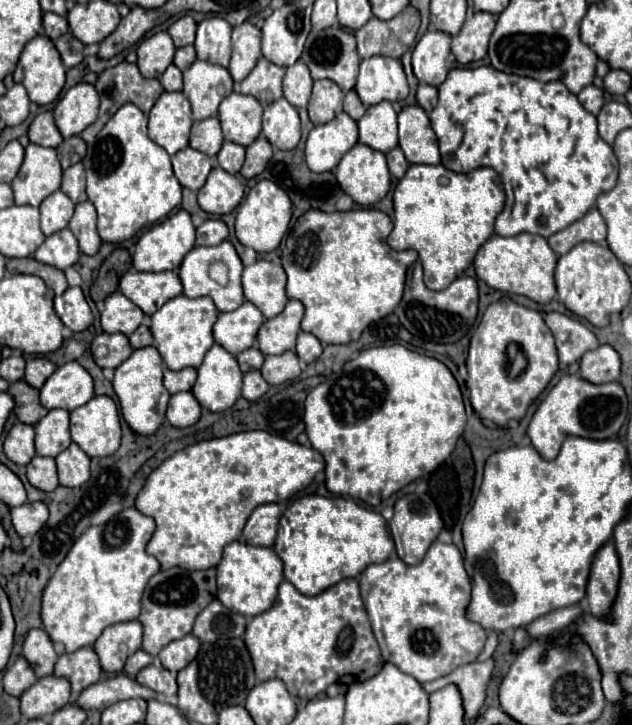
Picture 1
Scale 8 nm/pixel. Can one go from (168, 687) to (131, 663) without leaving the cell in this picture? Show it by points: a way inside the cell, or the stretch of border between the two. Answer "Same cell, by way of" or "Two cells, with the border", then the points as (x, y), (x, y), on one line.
Two cells, with the border (135, 678), (138, 675), (138, 672), (142, 670), (142, 668), (146, 668), (146, 666), (149, 666), (150, 664), (153, 664), (155, 662)

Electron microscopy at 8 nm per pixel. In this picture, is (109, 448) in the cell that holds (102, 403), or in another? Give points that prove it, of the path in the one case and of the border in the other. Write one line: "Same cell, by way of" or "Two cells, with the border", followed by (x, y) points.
Same cell, by way of (112, 417), (111, 445)

